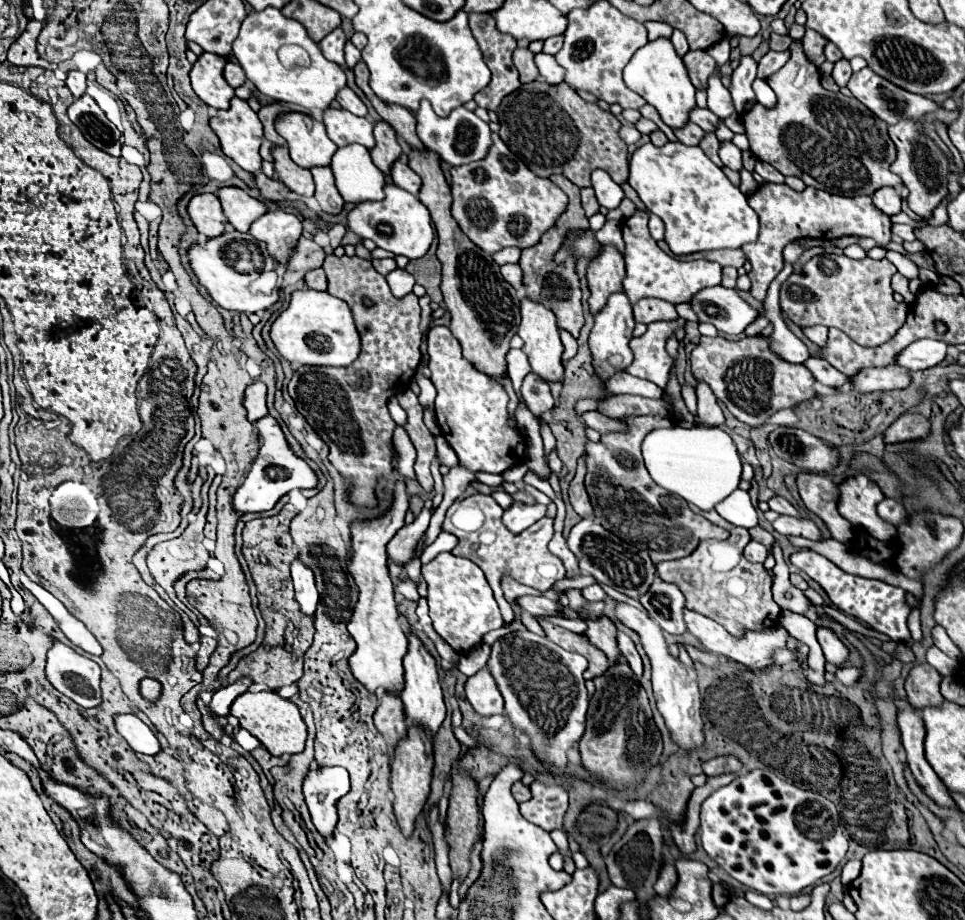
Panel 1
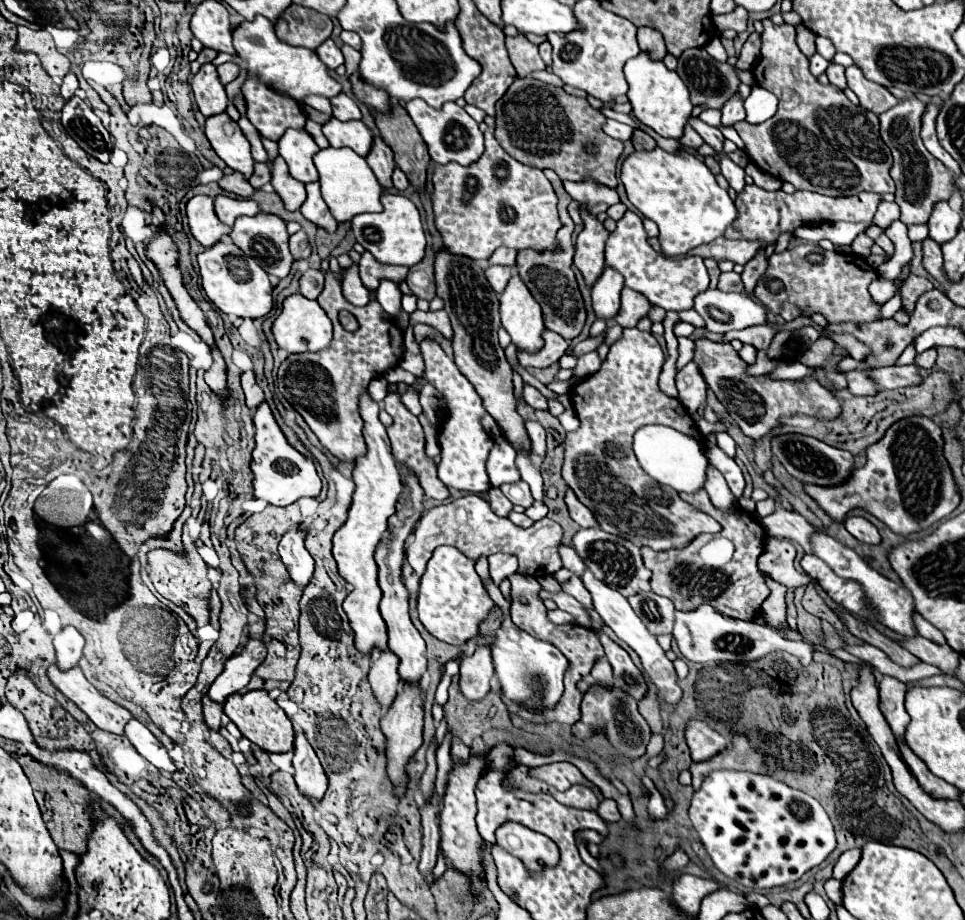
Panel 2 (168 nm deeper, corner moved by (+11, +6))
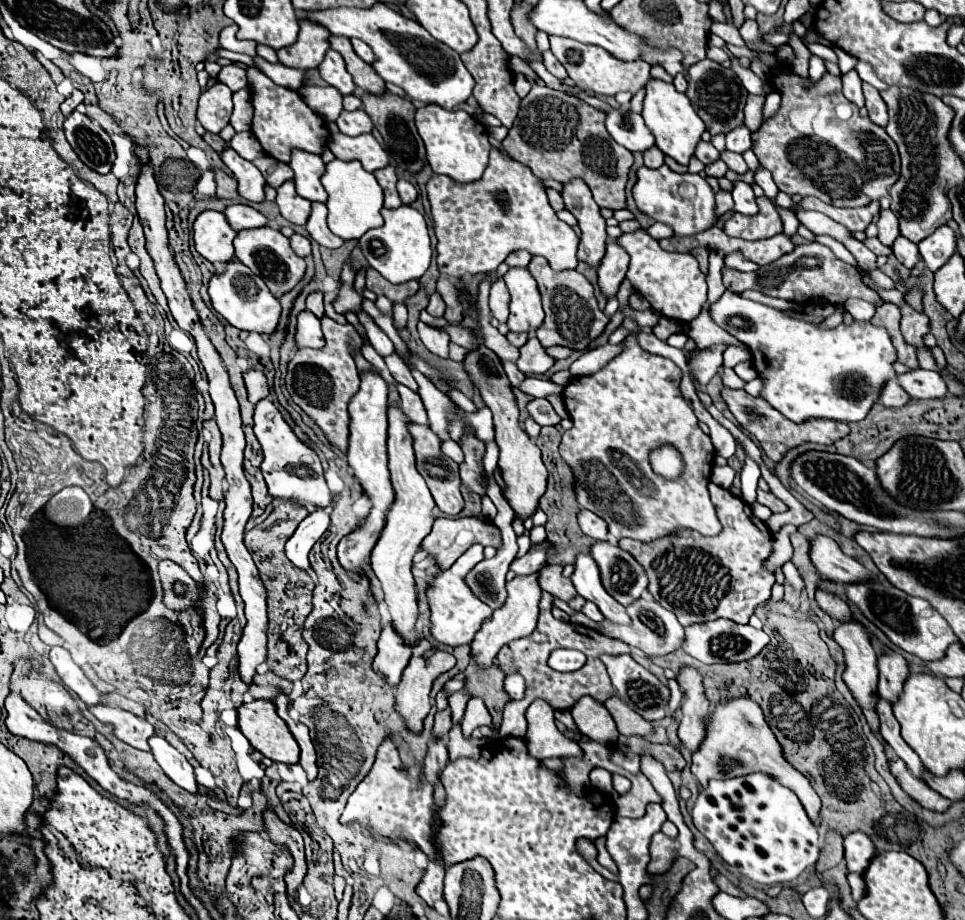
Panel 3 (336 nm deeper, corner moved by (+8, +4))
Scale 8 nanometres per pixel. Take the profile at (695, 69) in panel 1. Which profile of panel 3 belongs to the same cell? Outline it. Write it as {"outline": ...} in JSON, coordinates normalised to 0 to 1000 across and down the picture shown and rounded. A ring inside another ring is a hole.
{"outline":[[[728,64],[720,71],[716,71],[714,79],[716,79],[716,88],[714,88],[714,97],[710,103],[714,105],[720,123],[731,134],[733,142],[737,147],[753,147],[762,138],[768,138],[774,99],[766,92],[766,88],[762,88],[762,79],[758,79],[758,75],[745,71],[737,64]]]}

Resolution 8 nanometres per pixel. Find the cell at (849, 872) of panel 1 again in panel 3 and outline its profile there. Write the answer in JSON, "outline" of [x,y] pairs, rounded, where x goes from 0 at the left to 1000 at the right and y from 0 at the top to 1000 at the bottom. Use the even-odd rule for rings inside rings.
{"outline":[[[886,903],[876,910],[876,936],[882,949],[894,949],[905,932],[909,932],[909,923],[898,905]]]}

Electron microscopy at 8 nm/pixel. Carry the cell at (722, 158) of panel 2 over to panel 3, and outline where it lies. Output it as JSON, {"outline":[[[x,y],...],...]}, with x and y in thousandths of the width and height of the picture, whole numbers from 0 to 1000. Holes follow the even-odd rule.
{"outline":[[[764,197],[762,203],[760,203],[760,229],[762,232],[774,232],[774,234],[782,234],[787,229],[784,225],[784,218],[782,218],[782,212],[780,212],[780,205],[770,199],[770,197]]]}

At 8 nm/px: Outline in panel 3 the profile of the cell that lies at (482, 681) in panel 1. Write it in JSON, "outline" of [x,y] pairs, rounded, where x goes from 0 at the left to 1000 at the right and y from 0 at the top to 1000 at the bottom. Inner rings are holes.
{"outline":[[[550,623],[550,625],[536,625],[532,632],[525,634],[525,658],[521,658],[521,662],[515,662],[509,671],[509,675],[503,675],[501,684],[494,688],[492,697],[488,699],[488,714],[492,718],[496,718],[496,723],[505,725],[511,721],[511,716],[515,714],[517,705],[525,699],[525,697],[534,697],[540,692],[546,692],[548,688],[552,688],[552,684],[556,682],[556,671],[559,671],[559,653],[561,653],[561,638],[559,638],[559,623]]]}

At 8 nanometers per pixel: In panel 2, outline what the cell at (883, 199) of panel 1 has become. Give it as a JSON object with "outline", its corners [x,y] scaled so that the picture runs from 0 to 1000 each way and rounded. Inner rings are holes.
{"outline":[[[912,218],[910,221],[910,229],[908,229],[908,234],[906,234],[906,242],[910,245],[910,247],[914,247],[914,249],[918,249],[924,240],[928,240],[933,236],[933,227],[931,227],[931,223],[924,218]]]}

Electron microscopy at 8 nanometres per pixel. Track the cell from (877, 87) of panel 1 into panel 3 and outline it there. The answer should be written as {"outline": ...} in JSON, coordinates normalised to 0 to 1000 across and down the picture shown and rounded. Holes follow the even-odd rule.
{"outline":[[[894,90],[894,103],[896,103],[896,116],[901,121],[901,129],[911,138],[919,138],[919,114],[913,108],[911,99],[901,90]]]}

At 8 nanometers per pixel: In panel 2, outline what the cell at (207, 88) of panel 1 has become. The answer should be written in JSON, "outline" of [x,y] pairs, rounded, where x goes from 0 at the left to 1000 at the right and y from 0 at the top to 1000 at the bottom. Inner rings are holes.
{"outline":[[[211,68],[203,82],[199,82],[199,90],[197,90],[203,112],[209,121],[209,125],[218,127],[224,125],[228,121],[234,118],[236,108],[232,101],[232,92],[226,86],[224,73],[220,68]]]}

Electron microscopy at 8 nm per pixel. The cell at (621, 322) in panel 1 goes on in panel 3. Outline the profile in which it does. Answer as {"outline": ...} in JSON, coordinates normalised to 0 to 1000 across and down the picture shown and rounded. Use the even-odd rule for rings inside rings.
{"outline":[[[629,260],[629,275],[619,290],[621,312],[629,323],[639,318],[639,314],[650,297],[650,288],[652,288],[650,273],[637,260]]]}

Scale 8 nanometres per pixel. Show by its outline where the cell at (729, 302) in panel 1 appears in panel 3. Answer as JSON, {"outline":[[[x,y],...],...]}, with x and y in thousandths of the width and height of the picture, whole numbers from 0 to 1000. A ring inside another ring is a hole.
{"outline":[[[751,316],[749,323],[737,332],[737,345],[745,355],[764,366],[780,384],[784,410],[791,414],[787,432],[791,432],[801,445],[824,460],[834,460],[838,455],[863,455],[874,460],[892,458],[909,438],[915,418],[930,408],[925,401],[930,382],[923,373],[923,366],[917,355],[909,355],[903,349],[884,349],[882,353],[872,351],[863,358],[855,358],[847,351],[826,347],[820,340],[770,325],[758,316]]]}

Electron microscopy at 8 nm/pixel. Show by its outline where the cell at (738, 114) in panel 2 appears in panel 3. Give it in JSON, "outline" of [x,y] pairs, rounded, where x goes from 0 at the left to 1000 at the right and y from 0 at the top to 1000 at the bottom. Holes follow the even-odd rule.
{"outline":[[[772,136],[753,145],[753,164],[770,168],[774,162],[778,162],[778,145]]]}

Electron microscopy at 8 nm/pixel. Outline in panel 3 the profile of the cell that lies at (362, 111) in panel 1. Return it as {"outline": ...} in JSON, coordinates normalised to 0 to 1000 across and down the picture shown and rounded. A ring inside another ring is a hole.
{"outline":[[[376,118],[355,121],[347,134],[349,134],[351,142],[355,147],[362,147],[362,149],[370,149],[374,145],[384,145],[387,142],[387,134],[380,127],[380,123],[376,123]]]}

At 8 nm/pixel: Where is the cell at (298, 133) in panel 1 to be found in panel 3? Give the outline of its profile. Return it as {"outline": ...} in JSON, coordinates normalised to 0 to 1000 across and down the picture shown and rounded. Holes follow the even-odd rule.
{"outline":[[[306,164],[302,168],[302,184],[306,186],[308,210],[322,221],[337,221],[339,210],[333,201],[333,190],[337,188],[337,177],[331,168]]]}

